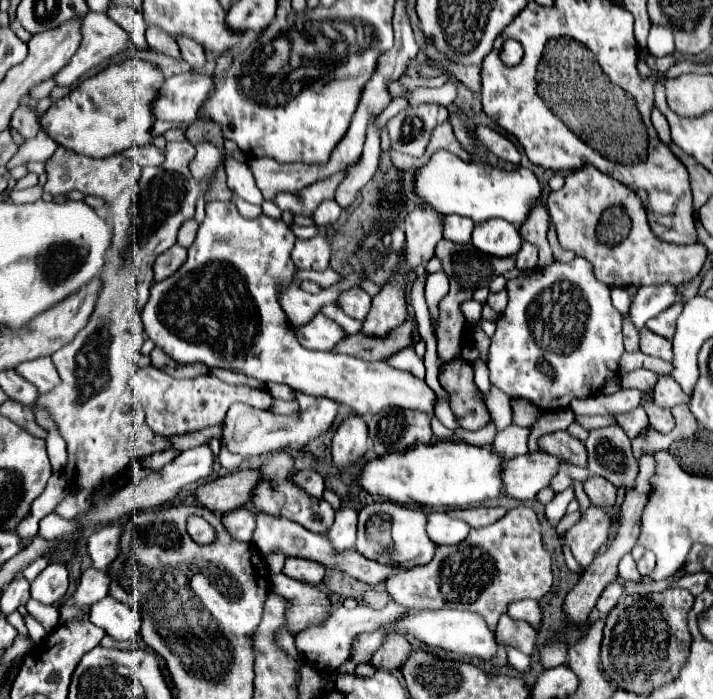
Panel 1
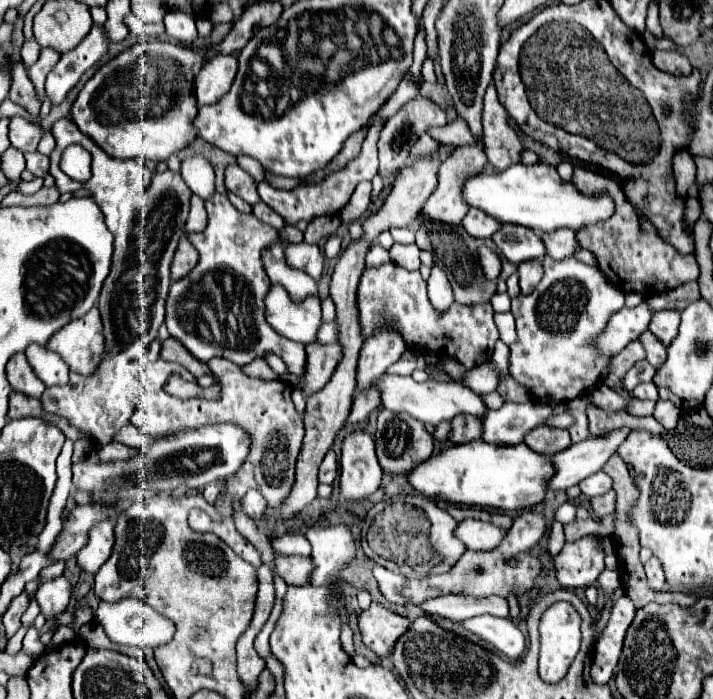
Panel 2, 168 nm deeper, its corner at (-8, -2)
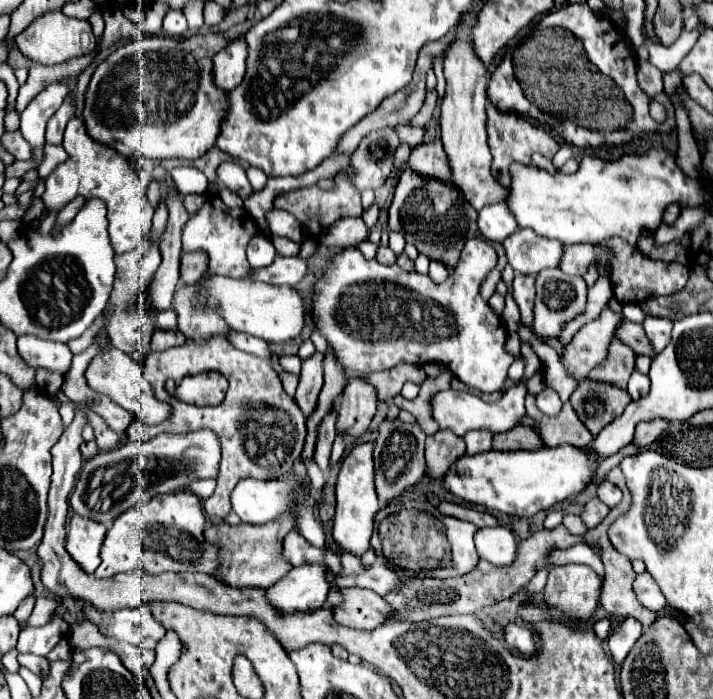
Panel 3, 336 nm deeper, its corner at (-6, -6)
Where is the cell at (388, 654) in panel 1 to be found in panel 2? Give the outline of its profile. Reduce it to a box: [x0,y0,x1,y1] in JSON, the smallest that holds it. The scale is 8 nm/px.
[357,602,409,656]

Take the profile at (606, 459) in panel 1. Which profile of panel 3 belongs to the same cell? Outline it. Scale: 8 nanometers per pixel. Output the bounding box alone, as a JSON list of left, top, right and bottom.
[571,380,631,430]

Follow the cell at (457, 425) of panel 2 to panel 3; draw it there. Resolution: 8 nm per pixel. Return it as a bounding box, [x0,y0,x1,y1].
[425,430,465,478]

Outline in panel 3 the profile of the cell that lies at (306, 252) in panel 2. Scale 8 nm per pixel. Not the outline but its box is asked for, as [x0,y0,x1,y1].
[251,256,307,286]

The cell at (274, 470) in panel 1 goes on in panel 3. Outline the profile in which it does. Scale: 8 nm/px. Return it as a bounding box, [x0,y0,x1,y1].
[127,338,305,520]

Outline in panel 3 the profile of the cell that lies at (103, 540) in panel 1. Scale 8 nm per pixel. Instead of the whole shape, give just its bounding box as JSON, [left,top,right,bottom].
[67,516,107,574]

